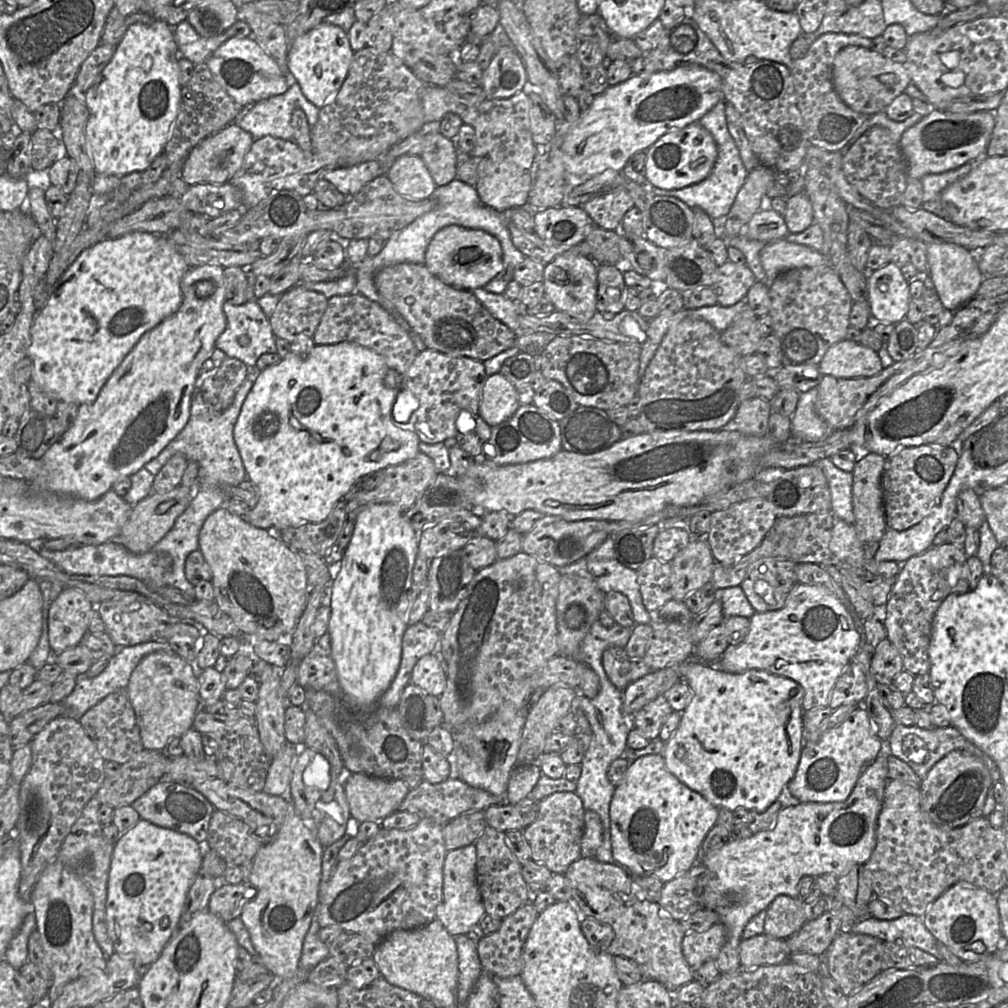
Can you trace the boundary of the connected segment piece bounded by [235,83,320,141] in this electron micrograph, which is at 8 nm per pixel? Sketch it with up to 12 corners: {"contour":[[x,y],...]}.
{"contour":[[298,83],[283,94],[241,107],[235,123],[254,140],[270,135],[294,141],[291,116],[310,127],[320,108]]}

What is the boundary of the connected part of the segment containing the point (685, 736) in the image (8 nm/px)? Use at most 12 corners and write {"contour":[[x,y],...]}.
{"contour":[[681,664],[661,754],[717,808],[763,812],[804,748],[804,689]]}

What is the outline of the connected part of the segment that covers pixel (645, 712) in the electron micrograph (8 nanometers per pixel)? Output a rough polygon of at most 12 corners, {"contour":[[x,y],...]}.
{"contour":[[663,695],[631,717],[649,740],[659,738],[673,712]]}

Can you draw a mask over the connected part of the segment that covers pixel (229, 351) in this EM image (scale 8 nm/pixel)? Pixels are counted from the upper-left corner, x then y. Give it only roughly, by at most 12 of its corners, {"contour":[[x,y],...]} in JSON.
{"contour":[[257,300],[225,301],[227,324],[215,347],[254,367],[277,352]]}

